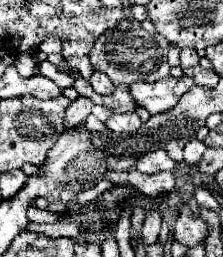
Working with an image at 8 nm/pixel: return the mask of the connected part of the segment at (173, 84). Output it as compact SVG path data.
M165 77L157 83L135 83L131 85L131 95L135 101L139 101L141 107L145 107L151 115L165 113L167 109L173 109L181 95L185 95L193 87L193 81L189 77Z

